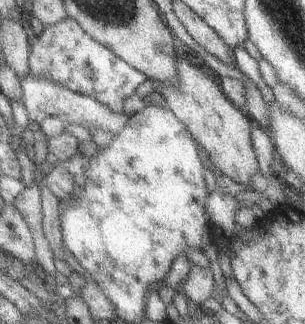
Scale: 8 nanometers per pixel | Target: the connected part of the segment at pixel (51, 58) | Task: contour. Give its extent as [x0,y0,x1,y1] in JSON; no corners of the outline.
[30,17,148,112]

